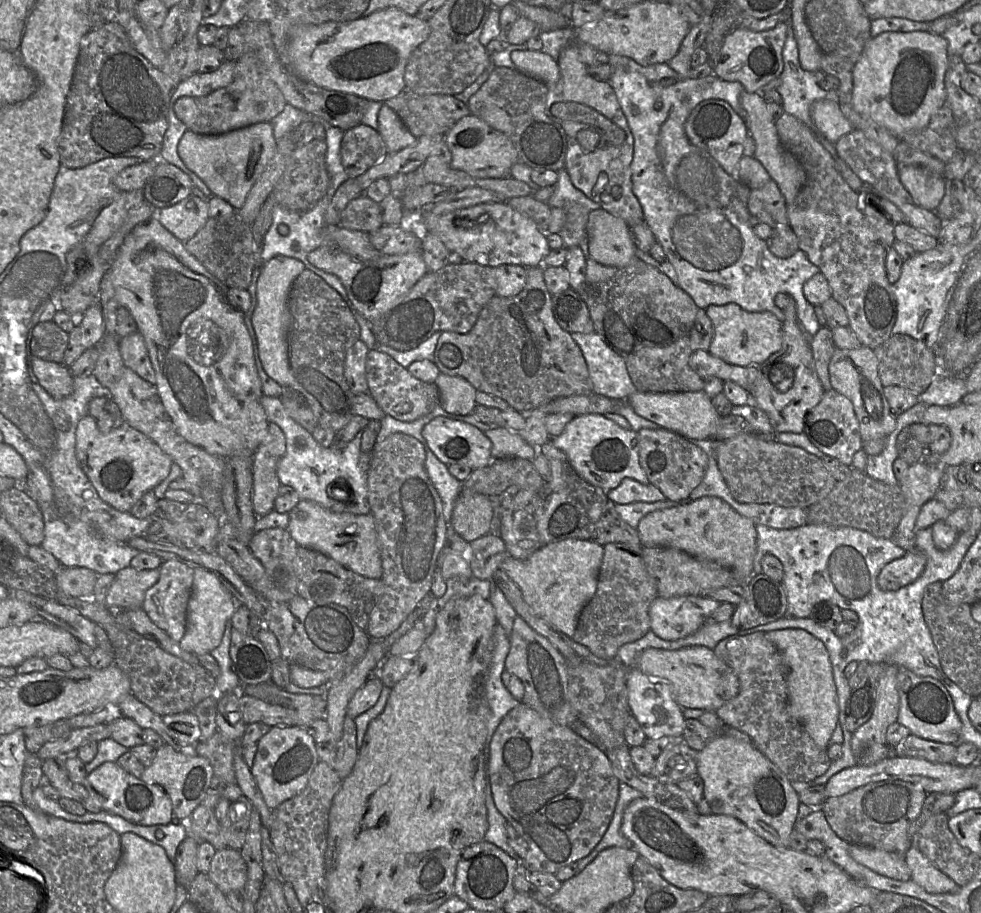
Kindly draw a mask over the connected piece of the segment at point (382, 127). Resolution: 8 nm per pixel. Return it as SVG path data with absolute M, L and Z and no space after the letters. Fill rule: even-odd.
M386 105L379 111L378 123L379 133L387 146L388 153L398 152L413 145L417 140L397 113Z

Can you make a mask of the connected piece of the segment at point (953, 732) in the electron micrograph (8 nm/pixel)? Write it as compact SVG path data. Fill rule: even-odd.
M899 668L897 675L899 694L897 722L907 727L911 734L920 738L940 743L957 744L962 730L962 722L945 685L931 676L919 676L907 668Z

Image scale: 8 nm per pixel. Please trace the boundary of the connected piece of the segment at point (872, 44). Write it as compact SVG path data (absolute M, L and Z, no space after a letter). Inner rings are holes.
M929 31L884 32L874 38L871 38L865 45L865 48L853 69L852 105L854 110L862 116L869 118L878 125L886 128L896 137L910 131L917 131L925 128L931 117L946 103L944 78L948 64L947 46L948 42L942 35L936 35Z

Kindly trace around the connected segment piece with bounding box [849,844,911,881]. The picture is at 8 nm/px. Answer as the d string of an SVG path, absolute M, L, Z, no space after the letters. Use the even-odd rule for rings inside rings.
M850 844L849 854L857 863L880 875L899 881L911 880L911 870L902 853Z

